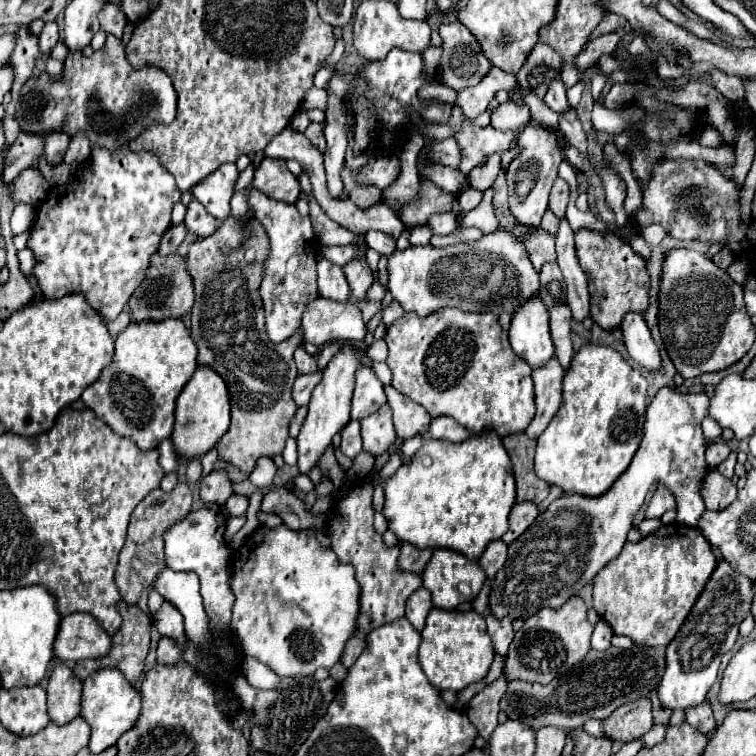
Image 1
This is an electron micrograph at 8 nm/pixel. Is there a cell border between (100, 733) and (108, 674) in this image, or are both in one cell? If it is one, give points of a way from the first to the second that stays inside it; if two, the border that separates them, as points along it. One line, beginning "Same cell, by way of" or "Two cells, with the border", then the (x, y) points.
Same cell, by way of (117, 706)

